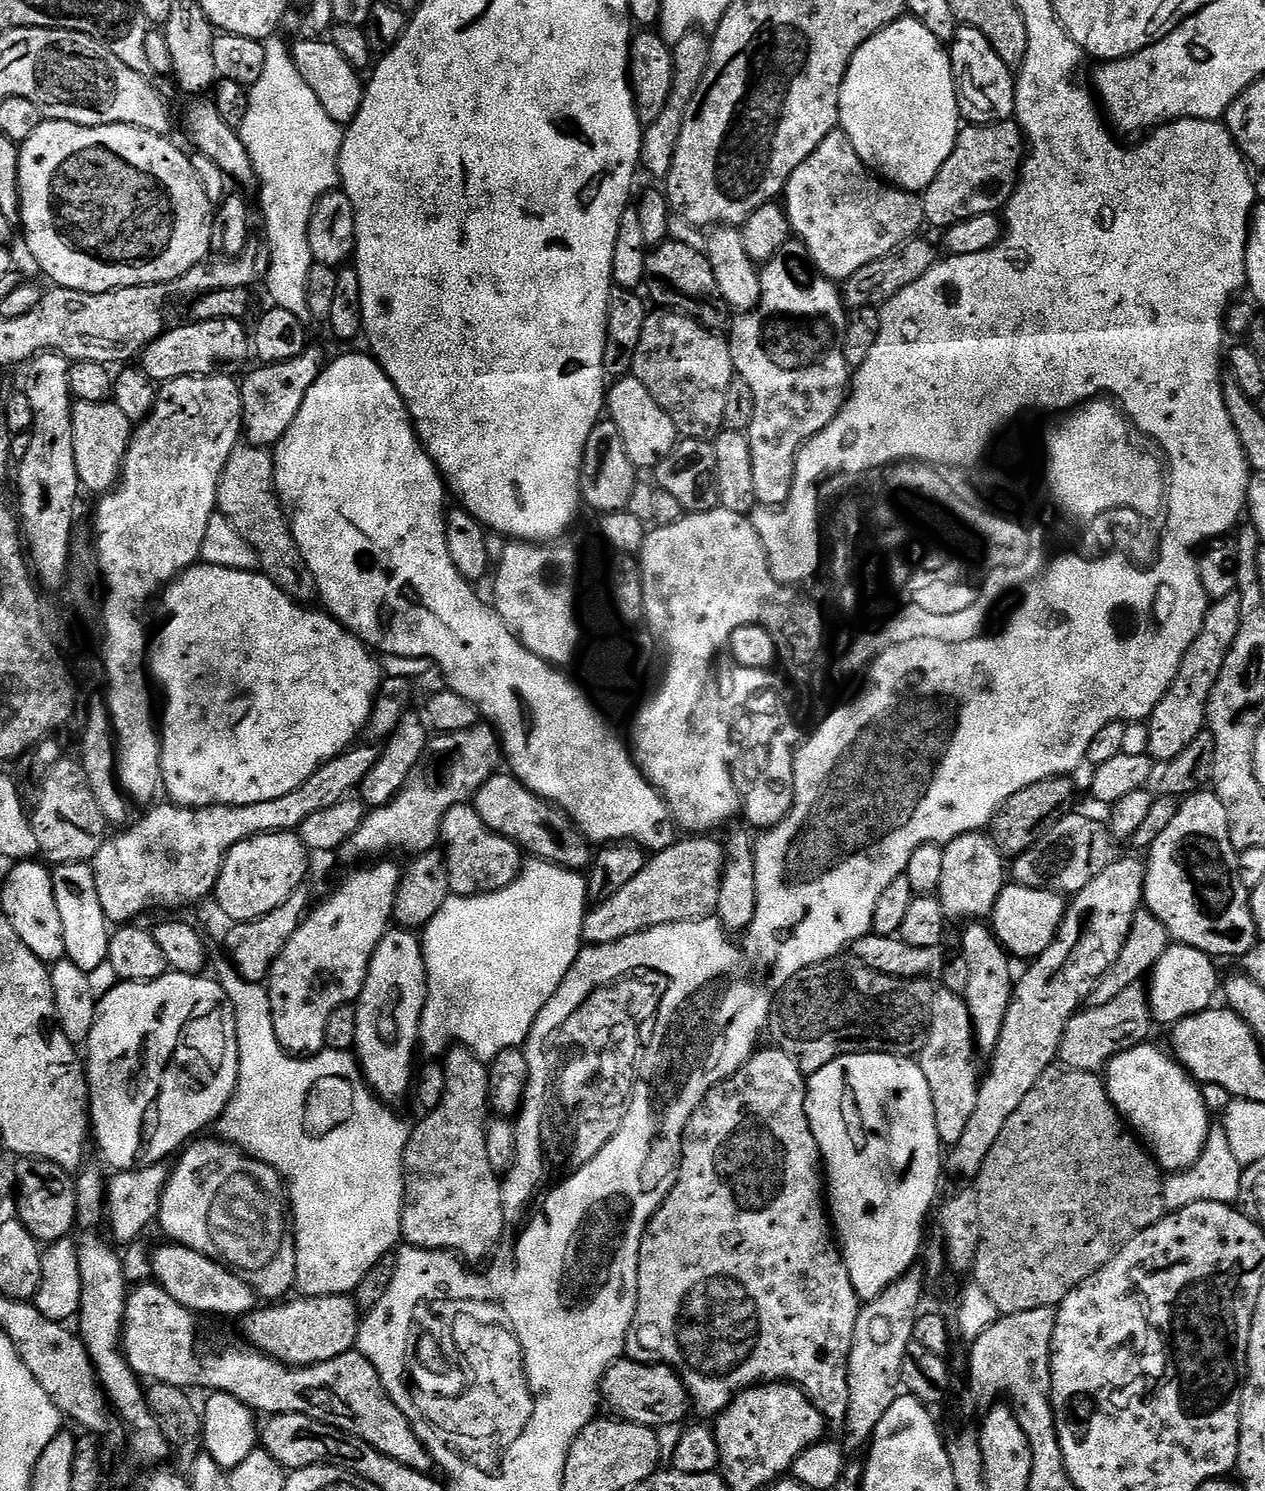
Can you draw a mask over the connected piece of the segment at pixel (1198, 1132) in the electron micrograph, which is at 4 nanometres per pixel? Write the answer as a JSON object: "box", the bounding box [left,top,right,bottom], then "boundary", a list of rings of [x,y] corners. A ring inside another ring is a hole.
{"box":[1106,1042,1210,1173],"boundary":[[[1145,1042],[1115,1056],[1106,1069],[1108,1097],[1112,1105],[1124,1117],[1124,1123],[1136,1133],[1145,1148],[1152,1154],[1152,1159],[1160,1165],[1165,1173],[1184,1172],[1202,1154],[1206,1146],[1206,1138],[1210,1131],[1210,1113],[1206,1110],[1206,1102],[1202,1102],[1201,1085],[1188,1075],[1171,1051],[1159,1048],[1153,1042]]]}

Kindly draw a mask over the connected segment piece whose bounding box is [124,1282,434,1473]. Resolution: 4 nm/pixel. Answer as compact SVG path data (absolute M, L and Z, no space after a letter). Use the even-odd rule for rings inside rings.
M155 1282L137 1283L135 1287L133 1287L131 1291L129 1291L128 1301L126 1302L126 1318L124 1319L124 1357L127 1358L129 1366L133 1368L137 1376L140 1377L141 1381L155 1382L158 1384L169 1384L170 1386L178 1386L179 1388L183 1388L185 1390L193 1390L192 1388L208 1388L207 1390L211 1390L212 1392L225 1392L226 1394L233 1395L234 1398L239 1400L239 1402L242 1402L248 1408L251 1408L254 1413L261 1414L261 1412L264 1412L263 1415L265 1417L281 1416L282 1414L302 1414L306 1418L314 1418L315 1420L317 1420L318 1422L322 1422L326 1426L334 1426L335 1428L337 1428L338 1430L342 1430L346 1434L354 1434L358 1438L362 1438L362 1442L370 1442L370 1446L374 1446L374 1450L378 1450L382 1454L386 1454L390 1458L394 1458L394 1462L402 1462L402 1466L410 1466L410 1470L418 1470L419 1472L426 1473L431 1473L433 1471L434 1461L432 1459L432 1455L430 1455L430 1453L426 1450L426 1446L422 1446L422 1442L418 1438L418 1434L414 1434L414 1430L410 1426L410 1422L406 1418L406 1414L402 1414L402 1410L398 1410L398 1406L394 1406L394 1402L390 1398L390 1394L386 1394L386 1390L382 1386L382 1378L378 1378L378 1370L374 1370L374 1366L370 1366L370 1362L366 1362L366 1358L364 1357L364 1355L362 1355L362 1353L353 1350L351 1352L347 1352L346 1354L342 1354L338 1358L330 1358L330 1362L311 1364L310 1366L306 1366L305 1368L291 1368L288 1364L282 1363L281 1360L275 1360L274 1358L270 1358L266 1353L258 1351L258 1349L252 1347L252 1345L247 1342L241 1342L241 1344L203 1344L203 1342L200 1341L199 1334L196 1333L196 1320L198 1320L197 1313L186 1310L183 1306L181 1306L181 1304L179 1304L178 1302L174 1302L174 1298L170 1298L170 1294L166 1294L166 1290L160 1287L160 1285Z

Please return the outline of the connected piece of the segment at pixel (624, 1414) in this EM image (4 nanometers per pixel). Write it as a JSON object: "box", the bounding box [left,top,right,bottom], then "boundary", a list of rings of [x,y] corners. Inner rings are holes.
{"box":[602,1358,690,1430],"boundary":[[[621,1358],[609,1368],[602,1381],[602,1400],[613,1417],[629,1420],[631,1424],[641,1424],[659,1430],[671,1424],[680,1424],[683,1416],[690,1412],[690,1397],[685,1377],[677,1369],[666,1364],[641,1364],[639,1360]]]}

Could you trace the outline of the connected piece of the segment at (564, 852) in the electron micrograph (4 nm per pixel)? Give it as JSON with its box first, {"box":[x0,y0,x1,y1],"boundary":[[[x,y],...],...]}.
{"box":[474,774,594,873],"boundary":[[[511,774],[491,776],[476,791],[474,807],[490,830],[502,838],[510,838],[529,857],[549,860],[559,868],[571,868],[573,872],[579,873],[583,873],[594,859],[593,845],[585,836],[580,835],[576,823],[563,810],[531,792]]]}

